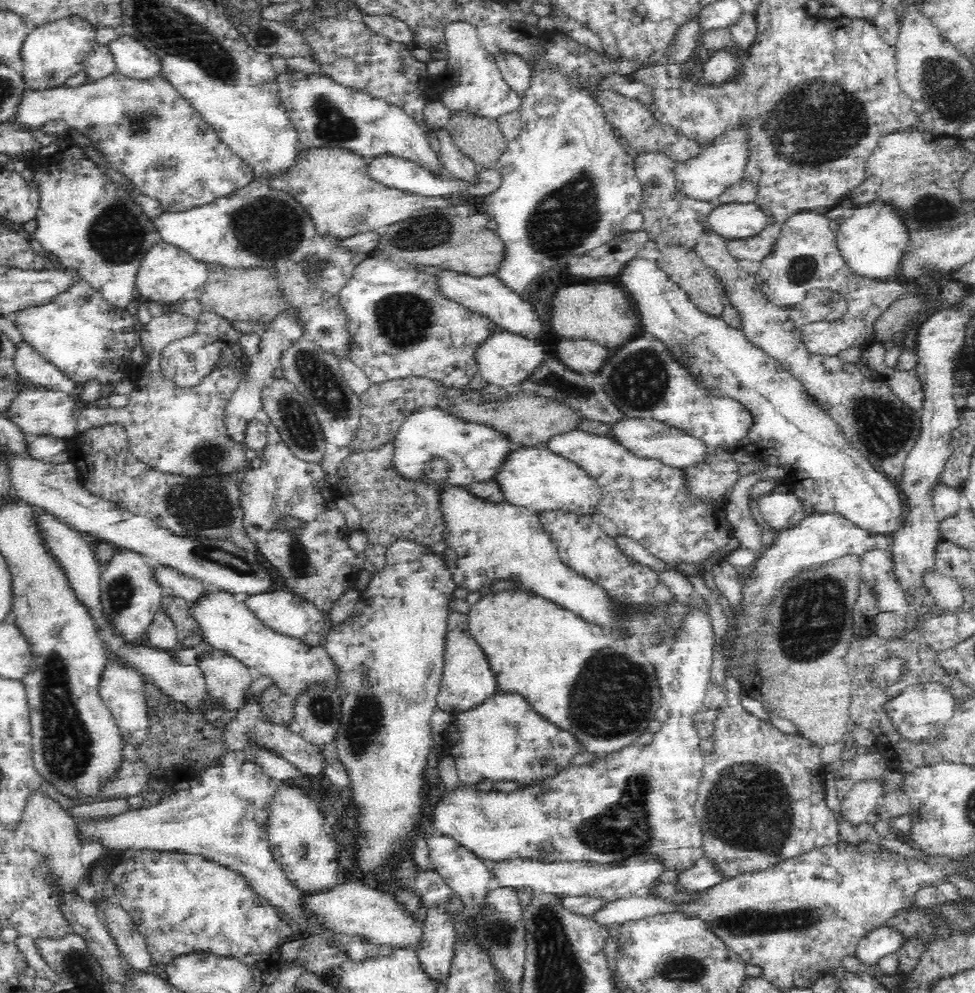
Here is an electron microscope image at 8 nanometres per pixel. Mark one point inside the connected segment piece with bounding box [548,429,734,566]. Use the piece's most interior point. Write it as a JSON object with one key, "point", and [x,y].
{"point":[651,502]}

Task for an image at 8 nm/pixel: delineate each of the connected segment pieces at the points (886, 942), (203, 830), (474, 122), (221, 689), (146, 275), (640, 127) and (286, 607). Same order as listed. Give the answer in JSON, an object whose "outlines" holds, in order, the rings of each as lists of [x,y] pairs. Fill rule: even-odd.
{"outlines":[[[[880,926],[858,940],[853,954],[860,962],[860,966],[871,968],[877,966],[883,956],[896,952],[900,948],[900,933]]],[[[236,750],[225,753],[220,759],[205,768],[201,774],[189,781],[190,788],[178,790],[164,796],[155,805],[141,808],[129,808],[118,814],[108,816],[80,816],[76,818],[73,830],[80,842],[96,842],[105,851],[122,853],[125,849],[133,849],[134,852],[142,850],[154,851],[178,851],[188,854],[197,854],[208,860],[237,872],[254,890],[262,895],[267,902],[274,906],[281,914],[287,914],[291,920],[296,920],[300,928],[308,928],[310,934],[322,934],[334,942],[338,947],[350,949],[350,960],[366,960],[366,950],[369,943],[356,936],[333,934],[324,931],[323,928],[313,928],[311,922],[305,922],[303,916],[297,911],[296,900],[300,890],[296,888],[283,873],[282,867],[273,859],[267,839],[269,804],[274,798],[278,784],[268,778],[254,763],[246,750]]],[[[464,109],[460,112],[452,110],[450,120],[446,126],[452,131],[456,146],[460,147],[466,155],[474,160],[478,169],[492,169],[493,164],[507,147],[508,140],[500,132],[495,119],[472,113],[470,109]]],[[[202,639],[198,644],[190,644],[190,646],[179,645],[173,651],[180,663],[196,665],[203,670],[209,692],[218,701],[216,709],[224,706],[226,710],[240,710],[246,706],[244,693],[257,675],[251,668],[242,663],[240,659],[232,656],[228,651],[214,647],[206,639]]],[[[160,242],[148,249],[142,259],[136,282],[138,299],[176,302],[207,282],[209,270],[210,268],[205,263],[195,260],[188,251],[166,242]]],[[[605,91],[600,96],[600,105],[604,107],[608,122],[617,128],[620,136],[624,136],[638,153],[646,154],[654,151],[669,156],[676,163],[681,163],[690,160],[702,150],[703,146],[697,140],[688,138],[676,127],[658,121],[652,108],[637,100],[622,96],[616,91]]],[[[283,589],[268,592],[268,594],[249,595],[244,603],[260,620],[266,623],[266,626],[282,634],[296,636],[307,641],[308,644],[318,644],[321,638],[329,632],[330,624],[324,616],[326,612],[320,610],[310,600],[294,594],[292,590]]]]}

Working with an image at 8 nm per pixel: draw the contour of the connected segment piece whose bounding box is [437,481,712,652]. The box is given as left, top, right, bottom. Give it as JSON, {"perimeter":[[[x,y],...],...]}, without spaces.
{"perimeter":[[[438,484],[437,495],[443,514],[445,530],[442,540],[446,543],[444,555],[452,577],[461,588],[469,592],[500,579],[520,580],[516,587],[536,592],[576,613],[580,618],[600,624],[610,632],[634,638],[640,650],[671,648],[678,642],[684,622],[692,612],[710,616],[712,604],[706,596],[695,592],[684,596],[670,596],[664,600],[634,603],[616,599],[604,585],[566,565],[551,536],[543,529],[538,512],[512,504],[509,500],[492,500],[478,496],[468,485]]]}

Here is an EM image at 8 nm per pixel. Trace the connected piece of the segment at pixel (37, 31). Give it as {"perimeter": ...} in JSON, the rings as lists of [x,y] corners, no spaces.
{"perimeter":[[[71,14],[30,29],[22,41],[19,57],[23,62],[23,77],[31,92],[44,92],[68,84],[72,76],[84,71],[87,54],[96,44],[99,28],[86,15]]]}

